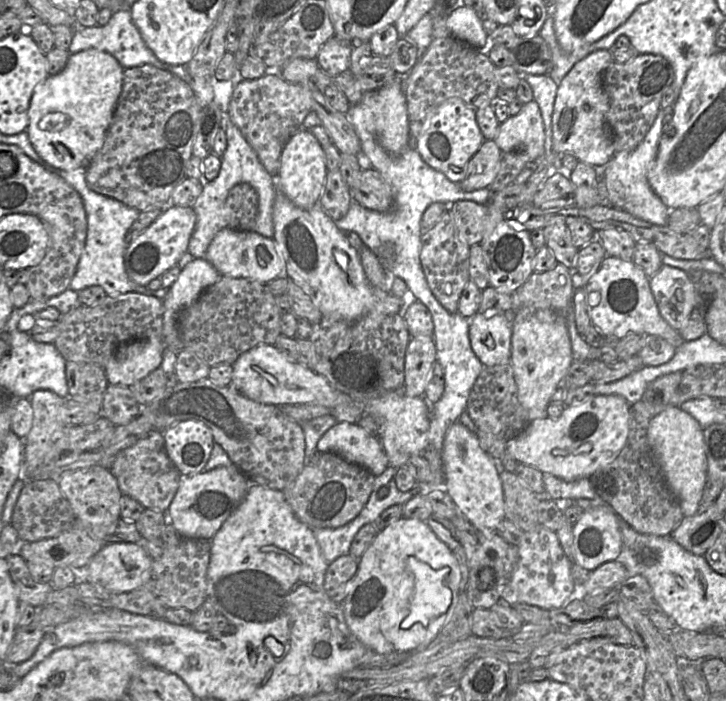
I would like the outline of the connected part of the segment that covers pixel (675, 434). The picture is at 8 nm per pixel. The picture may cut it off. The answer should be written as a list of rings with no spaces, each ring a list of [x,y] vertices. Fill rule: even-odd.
[[[669,407],[652,416],[647,429],[647,442],[664,481],[678,501],[683,515],[694,515],[699,508],[707,482],[703,428],[680,407]]]

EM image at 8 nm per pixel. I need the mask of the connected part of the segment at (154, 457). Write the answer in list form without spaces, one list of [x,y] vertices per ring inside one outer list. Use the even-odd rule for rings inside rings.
[[[152,430],[134,445],[119,451],[109,470],[115,476],[122,495],[137,500],[144,508],[166,514],[182,475],[166,453],[163,432]]]

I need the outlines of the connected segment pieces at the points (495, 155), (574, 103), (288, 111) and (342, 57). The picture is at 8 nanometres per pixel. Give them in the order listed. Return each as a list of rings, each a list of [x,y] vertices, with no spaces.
[[[485,140],[467,164],[464,179],[457,183],[466,192],[489,188],[501,162],[502,151],[494,140]]]
[[[599,49],[578,61],[566,76],[558,83],[552,115],[553,150],[556,154],[570,153],[579,161],[593,167],[607,164],[615,154],[612,132],[606,121],[608,98],[602,87],[602,76],[614,62],[611,50]]]
[[[265,74],[253,79],[241,79],[234,88],[228,107],[232,122],[240,129],[259,160],[272,176],[280,171],[280,159],[284,145],[313,111],[311,92],[302,84],[286,81],[278,74]]]
[[[334,35],[322,46],[316,59],[320,69],[330,76],[337,76],[349,71],[351,45]]]

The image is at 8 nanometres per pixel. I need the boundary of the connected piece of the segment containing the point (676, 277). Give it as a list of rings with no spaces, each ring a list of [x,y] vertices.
[[[662,265],[649,278],[649,285],[661,317],[674,330],[680,331],[696,307],[696,289],[690,275]]]

